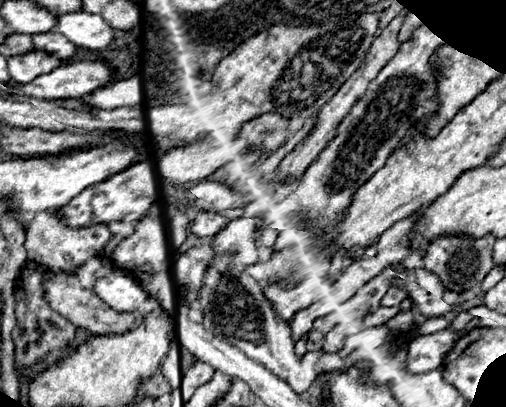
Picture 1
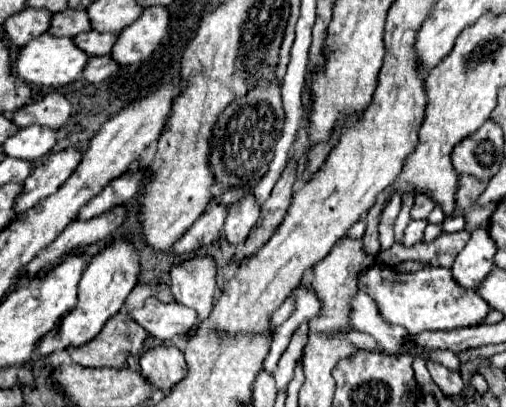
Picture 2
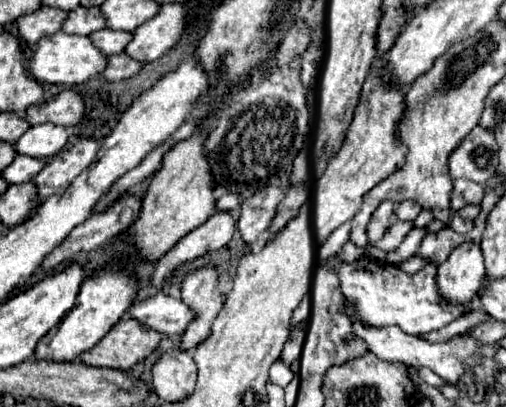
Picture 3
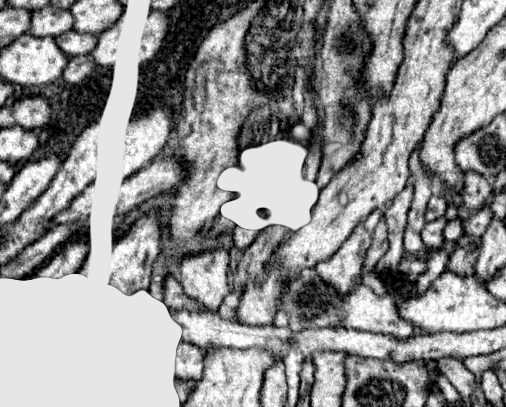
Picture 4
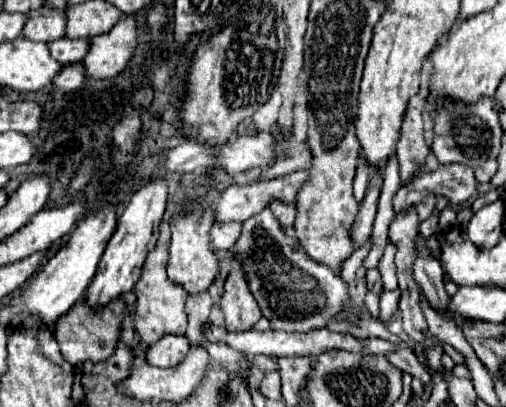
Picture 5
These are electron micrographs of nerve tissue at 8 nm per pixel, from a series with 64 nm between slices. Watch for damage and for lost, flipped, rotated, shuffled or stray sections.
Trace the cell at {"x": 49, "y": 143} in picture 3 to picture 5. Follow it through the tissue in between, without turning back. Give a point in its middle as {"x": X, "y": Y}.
{"x": 7, "y": 151}

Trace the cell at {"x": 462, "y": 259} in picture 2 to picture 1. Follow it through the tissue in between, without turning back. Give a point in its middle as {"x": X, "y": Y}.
{"x": 426, "y": 353}

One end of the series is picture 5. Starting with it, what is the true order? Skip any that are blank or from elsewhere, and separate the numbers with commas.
5, 1, 4, 2, 3

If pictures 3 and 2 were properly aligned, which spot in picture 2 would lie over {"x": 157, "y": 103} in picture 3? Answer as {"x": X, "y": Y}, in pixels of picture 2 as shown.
{"x": 150, "y": 103}

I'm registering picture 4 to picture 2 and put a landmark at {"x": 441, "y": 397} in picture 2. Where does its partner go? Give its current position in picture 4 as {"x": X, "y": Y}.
{"x": 456, "y": 399}

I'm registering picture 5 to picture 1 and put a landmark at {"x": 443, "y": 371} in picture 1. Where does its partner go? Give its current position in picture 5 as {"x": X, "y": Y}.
{"x": 505, "y": 243}

